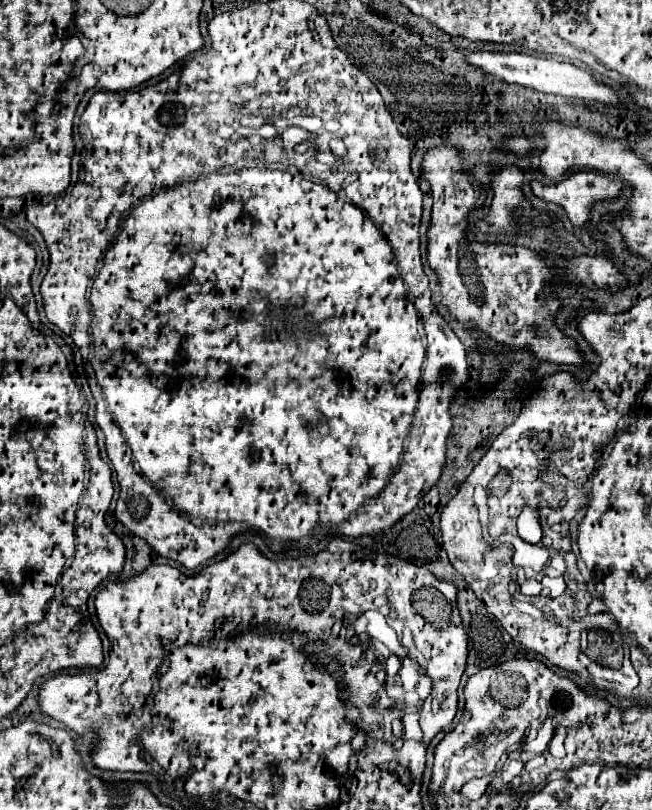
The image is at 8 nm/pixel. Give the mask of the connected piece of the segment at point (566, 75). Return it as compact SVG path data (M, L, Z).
M465 51L465 59L469 65L475 65L477 69L485 69L485 73L507 81L507 83L517 83L523 87L531 87L541 93L555 93L555 95L565 95L565 97L579 97L583 101L601 101L601 103L613 103L619 107L619 97L615 91L609 87L597 83L587 71L565 63L557 59L543 59L543 57L533 57L525 53L507 53L507 51Z

